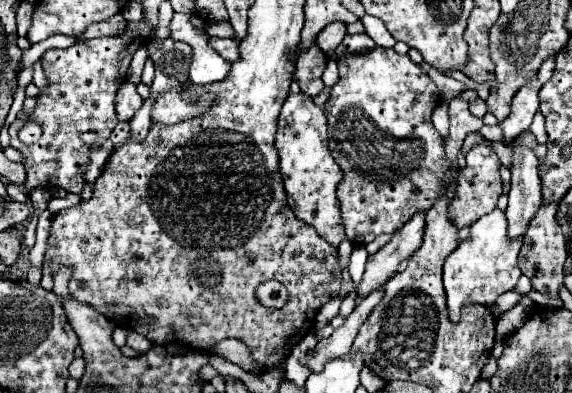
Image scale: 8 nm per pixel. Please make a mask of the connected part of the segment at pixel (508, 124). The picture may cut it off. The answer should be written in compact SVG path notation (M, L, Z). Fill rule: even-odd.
M555 56L547 58L541 64L537 76L515 94L513 104L511 104L511 114L499 124L507 142L513 142L513 138L519 136L519 132L529 130L533 116L539 110L539 96L537 94L539 94L541 86L553 76L553 70L555 70Z

